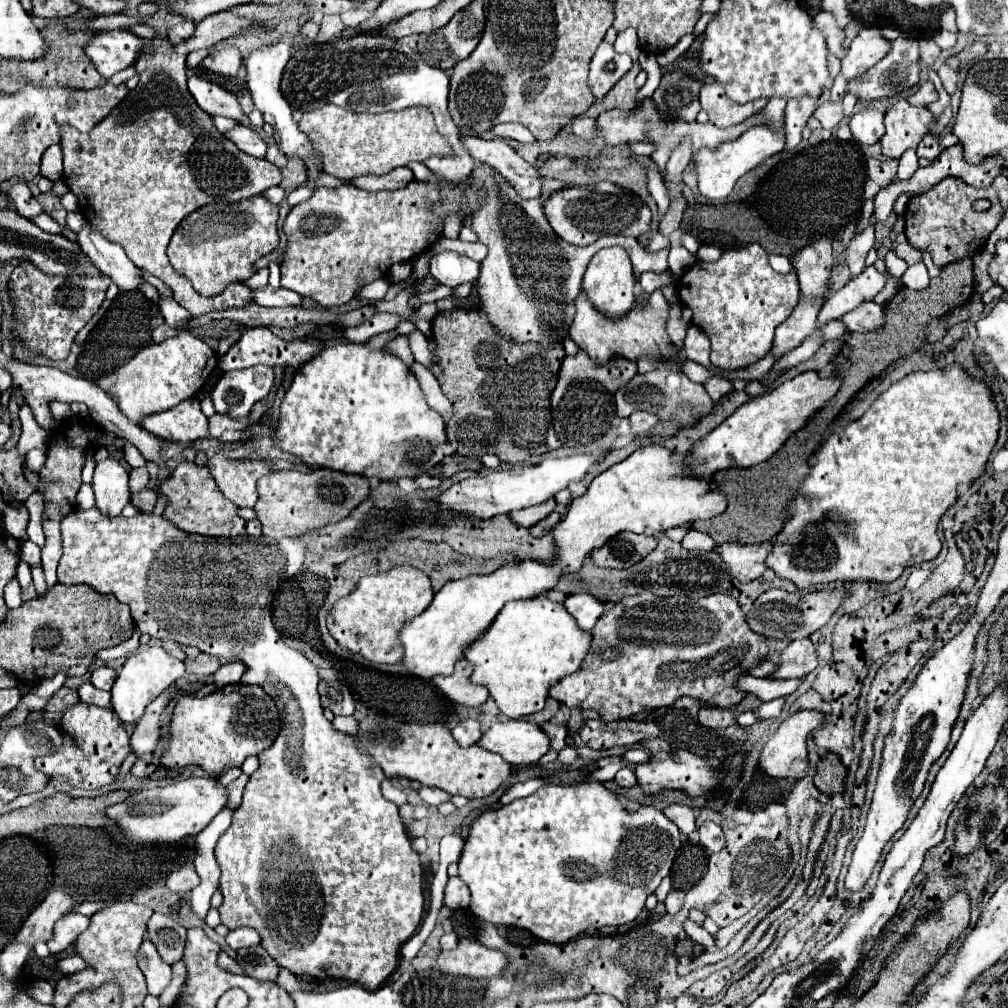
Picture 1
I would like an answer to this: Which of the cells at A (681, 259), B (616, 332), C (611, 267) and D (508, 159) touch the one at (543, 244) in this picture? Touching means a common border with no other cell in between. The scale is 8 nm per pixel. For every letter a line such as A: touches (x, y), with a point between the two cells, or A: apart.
A: touches (667, 259)
B: touches (574, 313)
C: touches (609, 246)
D: touches (494, 169)

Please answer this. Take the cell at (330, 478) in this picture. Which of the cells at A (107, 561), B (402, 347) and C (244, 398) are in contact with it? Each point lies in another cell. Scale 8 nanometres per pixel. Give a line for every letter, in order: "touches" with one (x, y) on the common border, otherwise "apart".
A: touches (282, 536)
B: apart
C: apart

